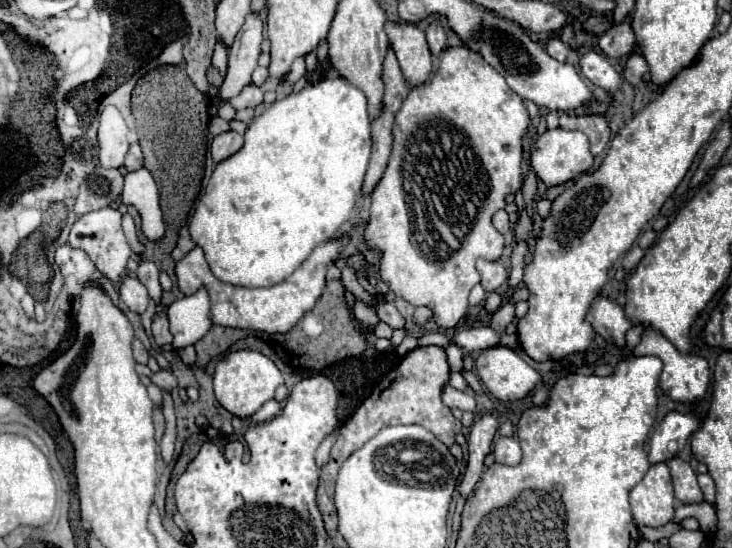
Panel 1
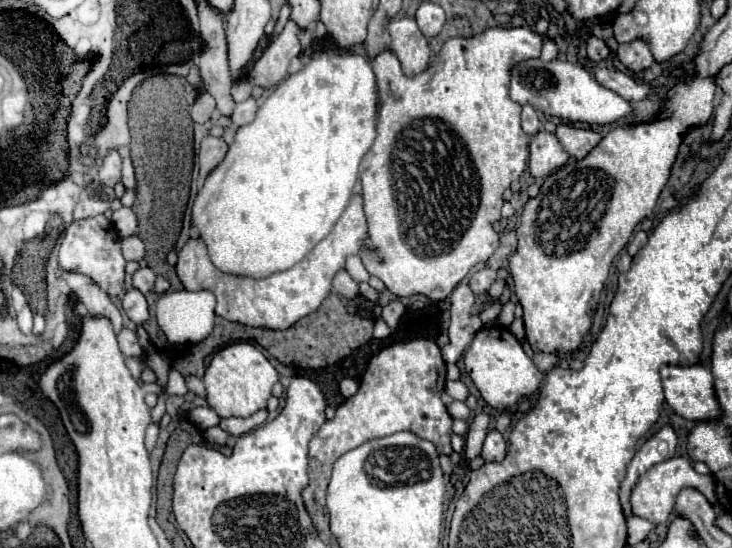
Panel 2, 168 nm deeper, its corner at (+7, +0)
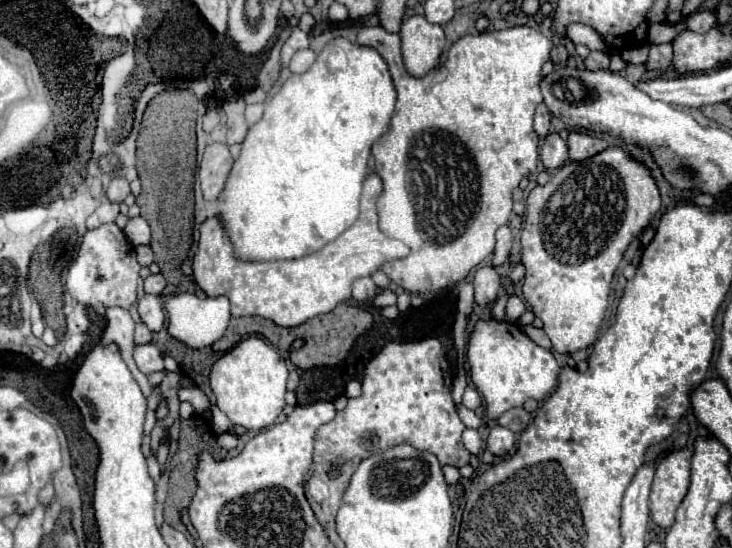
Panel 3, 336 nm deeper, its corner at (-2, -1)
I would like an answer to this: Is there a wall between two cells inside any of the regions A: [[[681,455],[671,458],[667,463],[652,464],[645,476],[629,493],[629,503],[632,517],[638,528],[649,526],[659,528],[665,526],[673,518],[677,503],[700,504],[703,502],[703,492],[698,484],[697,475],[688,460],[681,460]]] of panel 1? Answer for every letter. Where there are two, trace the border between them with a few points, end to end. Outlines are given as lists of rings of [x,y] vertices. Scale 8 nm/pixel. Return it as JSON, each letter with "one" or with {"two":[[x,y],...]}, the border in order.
{"A":{"two":[[665,463],[668,465],[673,484],[673,494],[678,502]]}}

